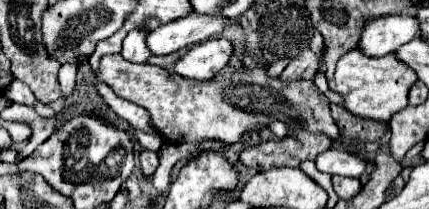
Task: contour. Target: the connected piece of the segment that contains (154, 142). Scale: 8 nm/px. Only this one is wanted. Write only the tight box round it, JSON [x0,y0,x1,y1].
[131,126,165,152]

